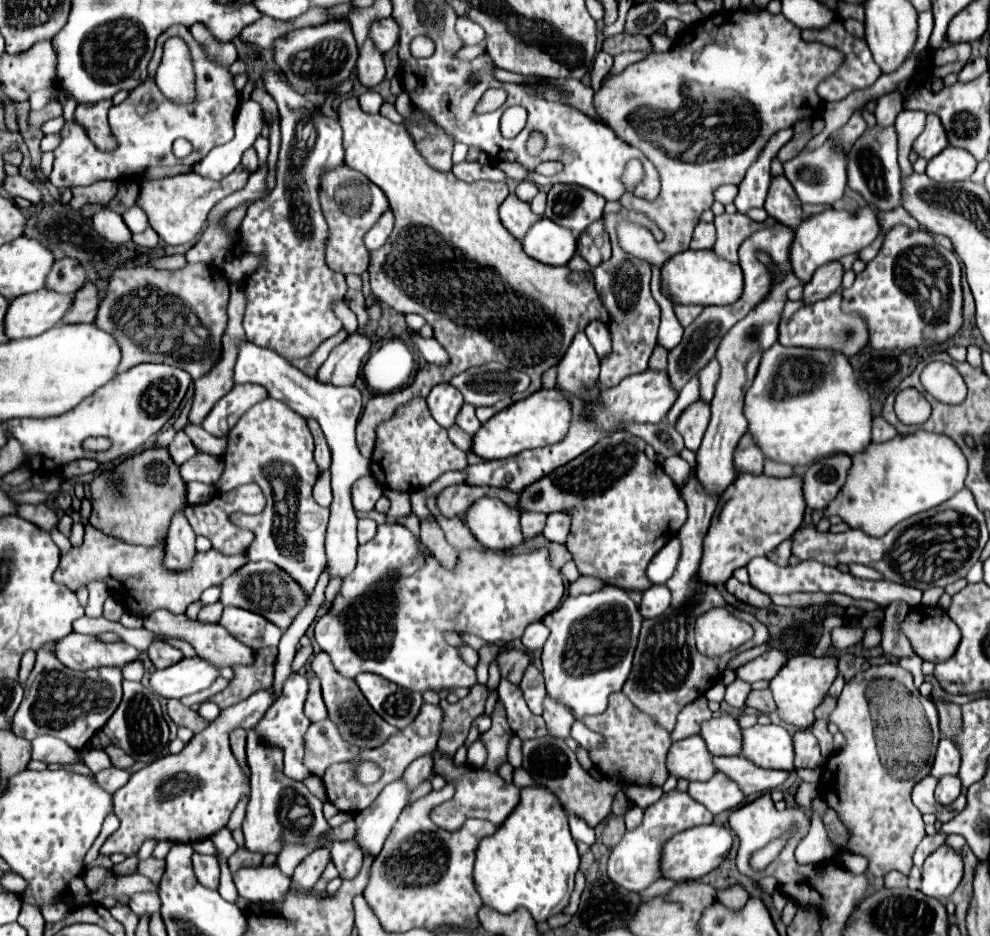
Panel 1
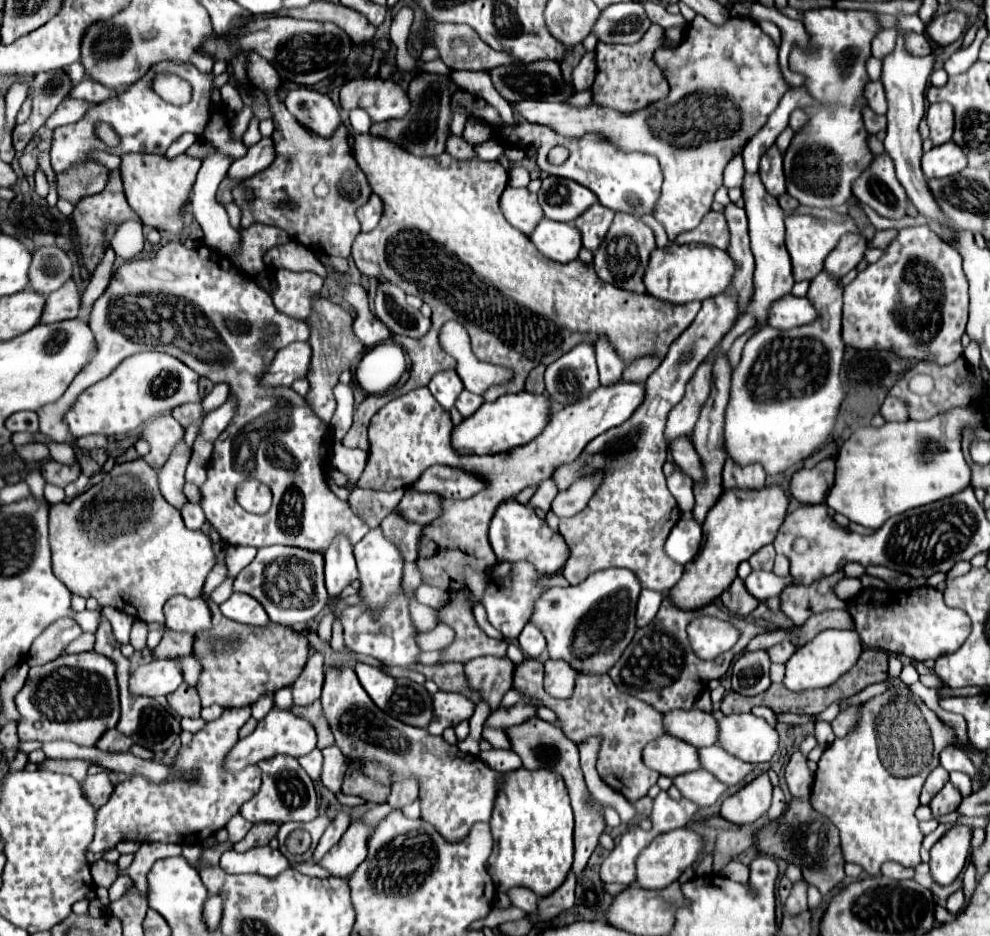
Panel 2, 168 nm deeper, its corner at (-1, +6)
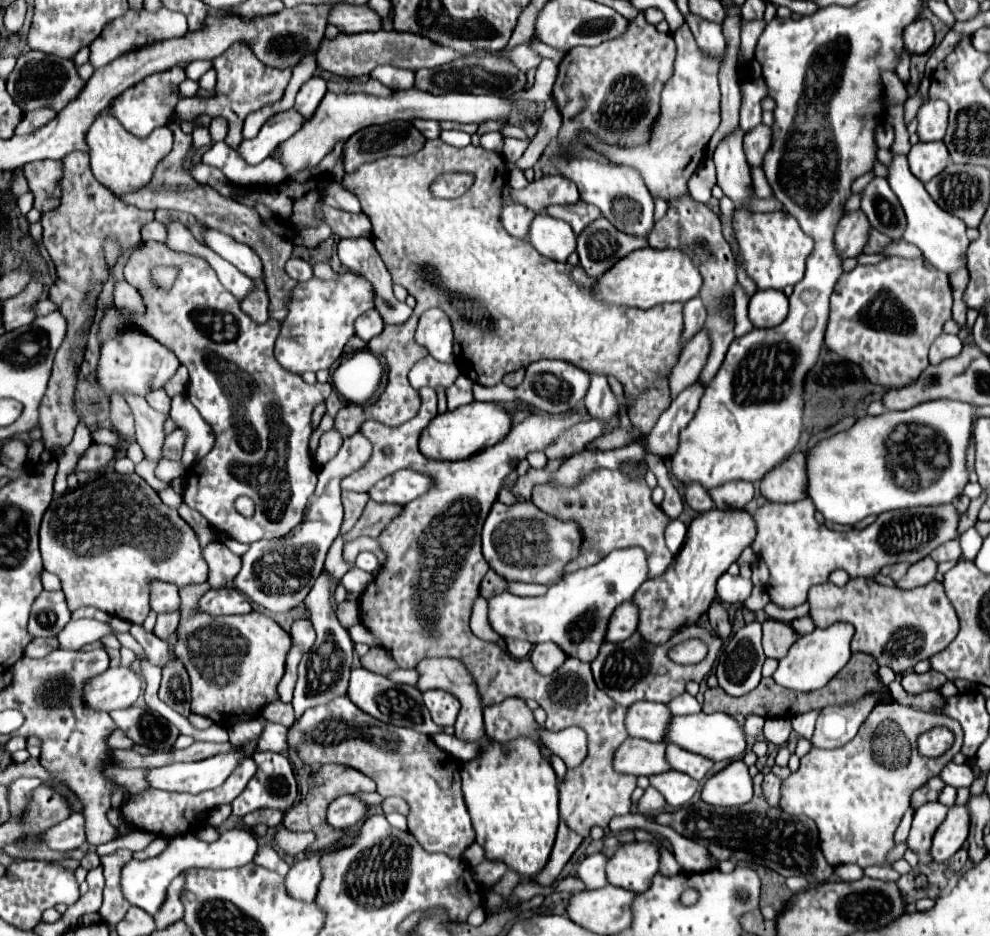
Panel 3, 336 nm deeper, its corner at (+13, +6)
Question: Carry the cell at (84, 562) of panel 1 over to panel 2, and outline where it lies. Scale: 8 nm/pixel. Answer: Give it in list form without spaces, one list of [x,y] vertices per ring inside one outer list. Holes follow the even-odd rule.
[[[137,458],[133,462],[123,462],[123,464],[115,464],[99,484],[91,486],[87,492],[79,494],[77,498],[73,498],[69,504],[55,504],[49,508],[49,538],[51,538],[51,554],[53,554],[53,574],[69,588],[71,594],[77,594],[77,596],[83,596],[83,598],[89,598],[93,596],[99,604],[103,606],[113,606],[117,610],[123,610],[125,614],[133,616],[135,620],[143,620],[147,624],[151,622],[157,622],[157,624],[163,624],[163,606],[169,598],[173,596],[187,596],[187,598],[197,598],[203,590],[203,584],[205,584],[205,578],[207,574],[211,572],[211,568],[215,566],[215,552],[213,552],[213,546],[211,546],[211,540],[207,538],[207,534],[203,534],[201,530],[189,530],[185,524],[183,524],[183,518],[181,514],[173,508],[173,506],[167,506],[167,502],[163,502],[163,496],[159,494],[159,484],[157,484],[157,472],[143,460],[143,458]]]

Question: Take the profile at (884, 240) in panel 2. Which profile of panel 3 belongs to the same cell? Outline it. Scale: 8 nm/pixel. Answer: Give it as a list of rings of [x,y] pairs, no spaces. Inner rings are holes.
[[[893,156],[893,164],[889,166],[889,186],[897,194],[905,214],[907,214],[907,230],[903,234],[903,240],[915,244],[923,256],[937,266],[939,270],[951,274],[959,268],[965,268],[967,262],[963,262],[963,254],[967,252],[967,236],[965,236],[965,222],[957,216],[951,216],[949,212],[941,210],[935,200],[927,194],[925,186],[911,174],[907,158],[905,156]]]

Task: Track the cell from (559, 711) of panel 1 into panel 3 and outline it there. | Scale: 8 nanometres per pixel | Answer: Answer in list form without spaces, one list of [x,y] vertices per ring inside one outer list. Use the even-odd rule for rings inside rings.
[[[541,642],[531,652],[531,662],[541,674],[551,674],[553,670],[557,670],[557,666],[565,662],[565,658],[567,654],[553,642]]]

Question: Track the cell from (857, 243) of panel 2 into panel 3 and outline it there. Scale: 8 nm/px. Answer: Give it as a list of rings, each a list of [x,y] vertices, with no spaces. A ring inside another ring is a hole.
[[[853,210],[847,212],[835,230],[835,246],[841,258],[855,258],[857,254],[863,252],[863,246],[869,240],[869,220],[865,216],[865,212]]]

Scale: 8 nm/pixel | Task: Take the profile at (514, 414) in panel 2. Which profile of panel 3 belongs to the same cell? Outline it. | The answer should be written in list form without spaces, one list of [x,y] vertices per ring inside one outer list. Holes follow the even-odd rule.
[[[473,402],[459,406],[457,410],[447,410],[437,414],[429,426],[419,434],[419,450],[431,460],[463,460],[469,458],[505,438],[511,428],[511,414],[505,412],[495,402]]]

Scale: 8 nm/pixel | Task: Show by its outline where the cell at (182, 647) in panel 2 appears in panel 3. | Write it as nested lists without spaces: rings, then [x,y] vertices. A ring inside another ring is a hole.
[[[173,610],[169,614],[159,614],[157,616],[157,624],[155,624],[155,630],[153,632],[159,638],[165,640],[169,634],[173,634],[177,630],[177,626],[179,626],[179,610]]]

